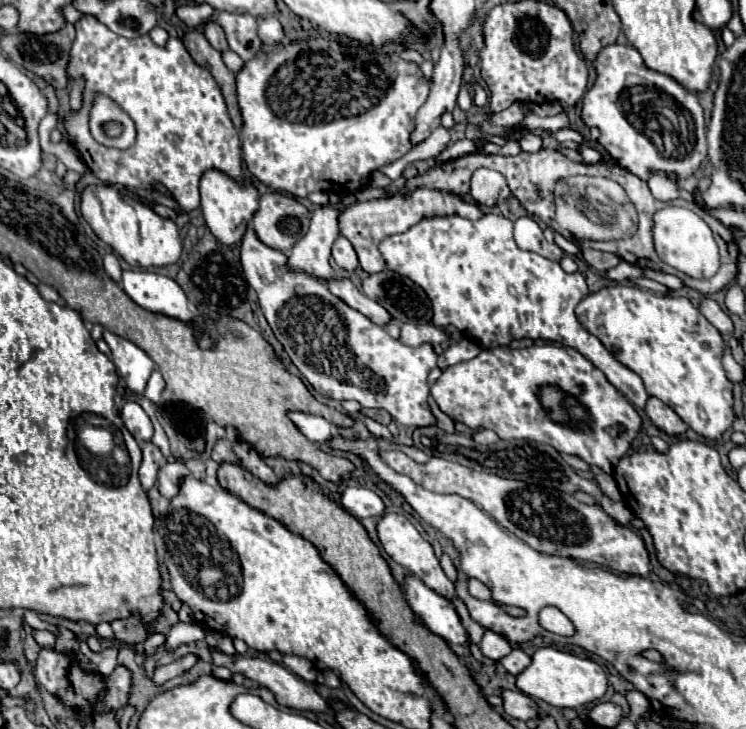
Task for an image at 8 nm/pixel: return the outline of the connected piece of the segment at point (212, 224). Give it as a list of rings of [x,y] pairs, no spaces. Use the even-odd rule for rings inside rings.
[[[216,168],[208,170],[200,180],[200,196],[202,196],[202,214],[206,220],[206,226],[210,232],[222,242],[222,244],[236,244],[242,240],[248,222],[252,220],[254,212],[258,210],[258,188],[254,188],[246,180],[236,180]]]

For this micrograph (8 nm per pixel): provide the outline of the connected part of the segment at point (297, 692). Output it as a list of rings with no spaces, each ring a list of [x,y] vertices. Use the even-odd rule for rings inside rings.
[[[210,648],[210,656],[212,656],[216,666],[224,666],[234,674],[242,674],[242,676],[246,676],[250,680],[256,680],[260,686],[270,688],[276,694],[278,704],[282,704],[282,706],[290,706],[290,708],[296,708],[296,710],[312,710],[312,712],[330,710],[330,706],[326,706],[326,700],[316,690],[312,690],[310,684],[306,684],[300,676],[296,676],[294,672],[284,668],[282,664],[276,664],[272,660],[264,660],[264,658],[258,658],[258,656],[246,656],[246,654],[230,656],[230,654],[224,654],[218,648]]]

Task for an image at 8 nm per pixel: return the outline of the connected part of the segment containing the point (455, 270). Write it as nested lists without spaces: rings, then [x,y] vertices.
[[[458,214],[430,216],[402,234],[384,238],[378,250],[388,270],[404,274],[424,288],[432,302],[434,326],[446,328],[452,324],[482,348],[508,346],[520,338],[560,342],[578,350],[602,370],[608,382],[636,408],[646,406],[646,398],[650,396],[644,390],[642,378],[622,366],[574,314],[576,304],[588,296],[584,276],[580,272],[568,274],[558,262],[520,250],[508,218],[500,214],[484,214],[480,220],[468,220]]]

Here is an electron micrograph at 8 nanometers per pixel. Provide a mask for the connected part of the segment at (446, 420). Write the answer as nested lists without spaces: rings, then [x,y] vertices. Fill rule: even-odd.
[[[432,396],[428,398],[428,404],[430,404],[430,410],[434,412],[434,416],[436,416],[436,420],[438,420],[438,426],[440,426],[442,430],[446,430],[446,432],[452,432],[452,430],[454,430],[454,420],[452,420],[450,416],[446,416],[446,414],[438,408],[438,404],[434,402]]]

